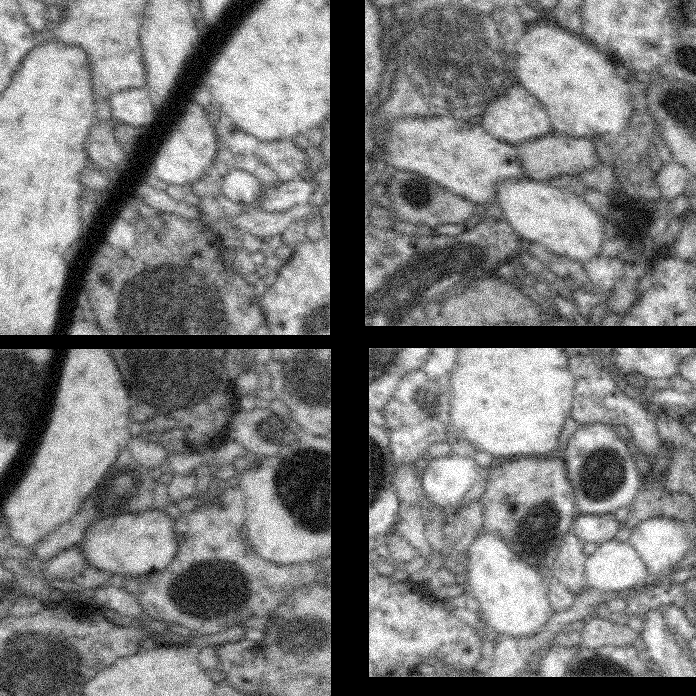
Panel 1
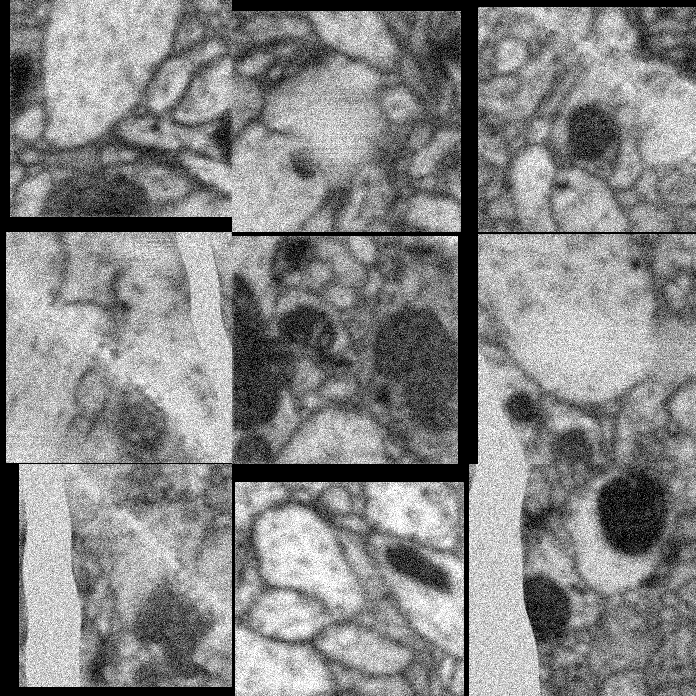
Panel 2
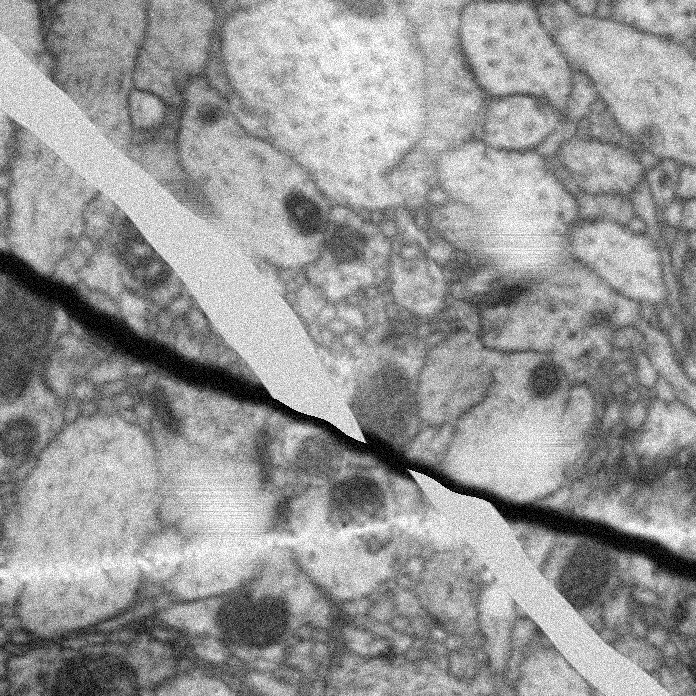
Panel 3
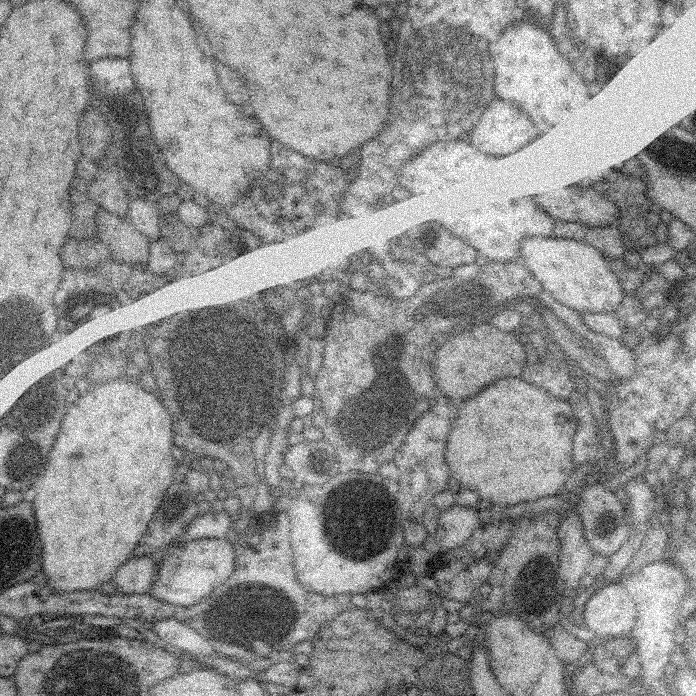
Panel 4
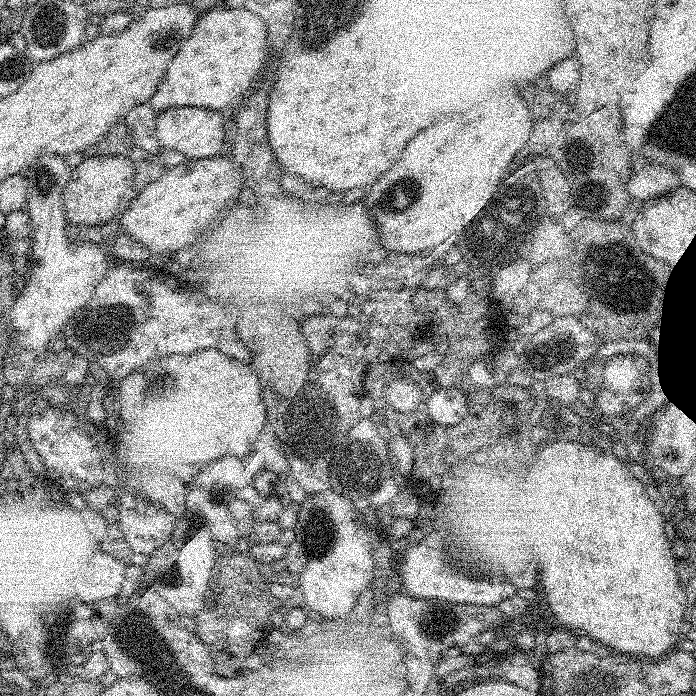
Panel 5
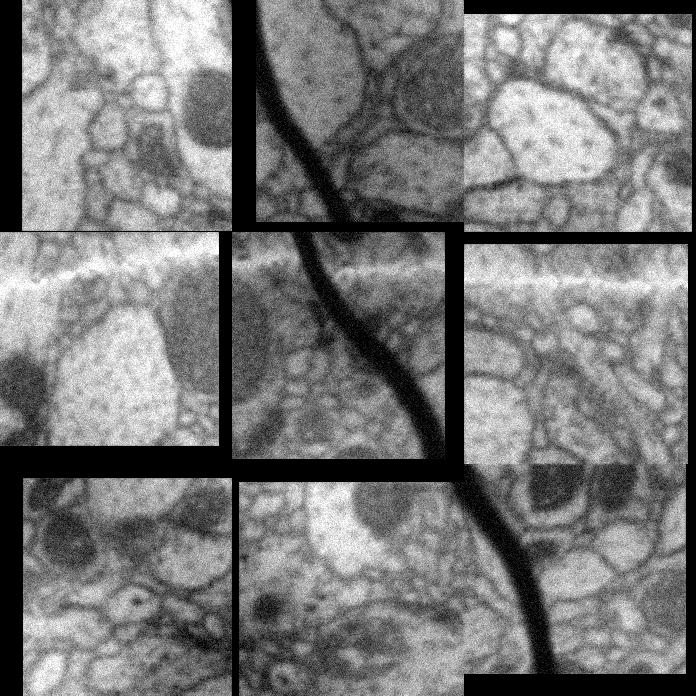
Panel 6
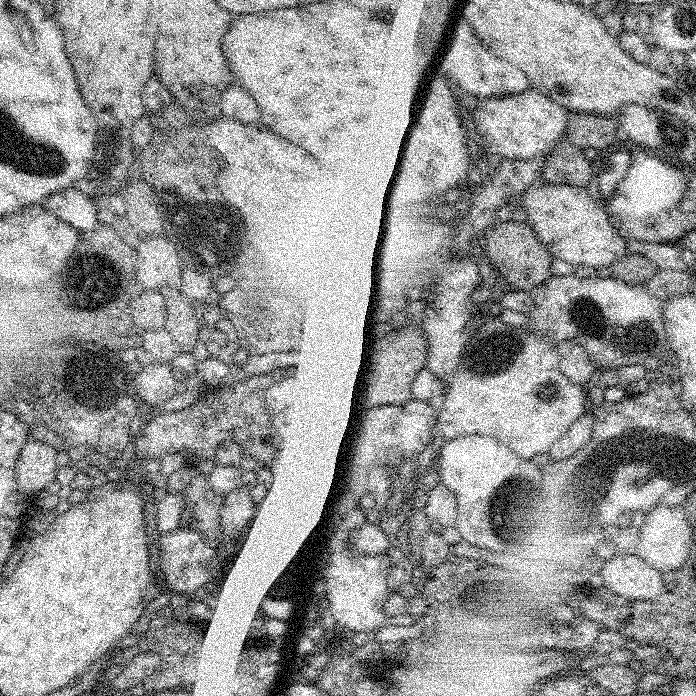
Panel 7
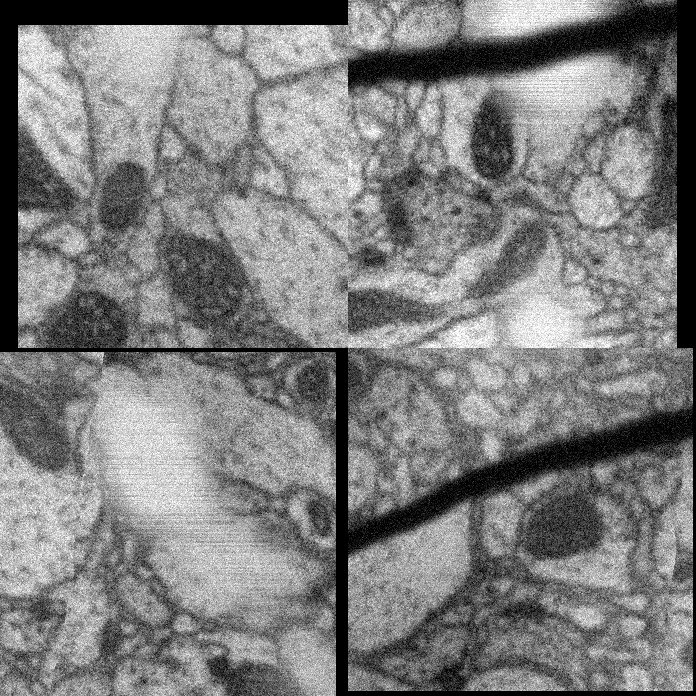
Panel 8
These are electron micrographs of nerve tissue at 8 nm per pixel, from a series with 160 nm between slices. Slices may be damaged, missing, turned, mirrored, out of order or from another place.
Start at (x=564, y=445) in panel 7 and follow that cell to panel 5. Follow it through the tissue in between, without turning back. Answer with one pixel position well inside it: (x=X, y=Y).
(x=162, y=488)

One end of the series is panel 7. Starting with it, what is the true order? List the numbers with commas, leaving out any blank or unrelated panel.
7, 8, 5, 3, 2, 4, 1, 6

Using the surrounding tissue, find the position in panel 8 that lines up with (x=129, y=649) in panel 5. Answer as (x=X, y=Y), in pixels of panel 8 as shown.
(x=531, y=249)

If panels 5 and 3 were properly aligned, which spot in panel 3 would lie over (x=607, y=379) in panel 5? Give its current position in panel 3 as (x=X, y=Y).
(x=72, y=363)

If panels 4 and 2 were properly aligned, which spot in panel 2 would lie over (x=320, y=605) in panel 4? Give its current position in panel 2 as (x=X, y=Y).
(x=591, y=595)

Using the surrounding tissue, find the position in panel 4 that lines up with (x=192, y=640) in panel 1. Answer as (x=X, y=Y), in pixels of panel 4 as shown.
(x=231, y=663)

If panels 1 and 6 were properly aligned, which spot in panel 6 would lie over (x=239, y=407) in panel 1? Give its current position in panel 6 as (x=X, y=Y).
(x=285, y=406)

